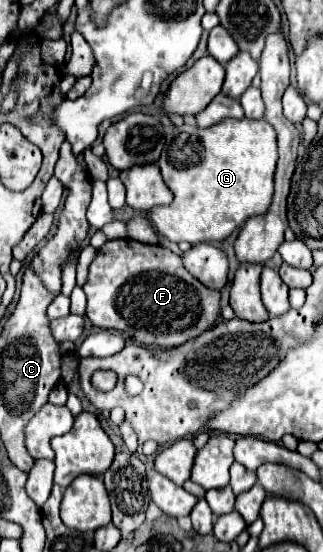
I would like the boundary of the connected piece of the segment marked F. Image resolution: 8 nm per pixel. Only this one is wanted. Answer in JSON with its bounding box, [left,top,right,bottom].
[84,238,220,348]

